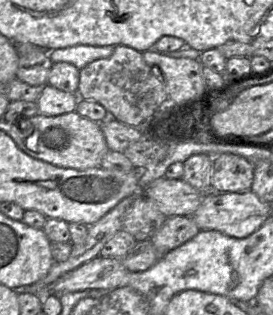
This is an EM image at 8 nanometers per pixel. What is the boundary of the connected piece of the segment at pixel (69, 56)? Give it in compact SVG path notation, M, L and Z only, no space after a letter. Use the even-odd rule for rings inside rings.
M80 44L54 49L48 54L53 63L68 62L80 70L97 59L108 58L111 56L115 46L117 45L92 46Z

